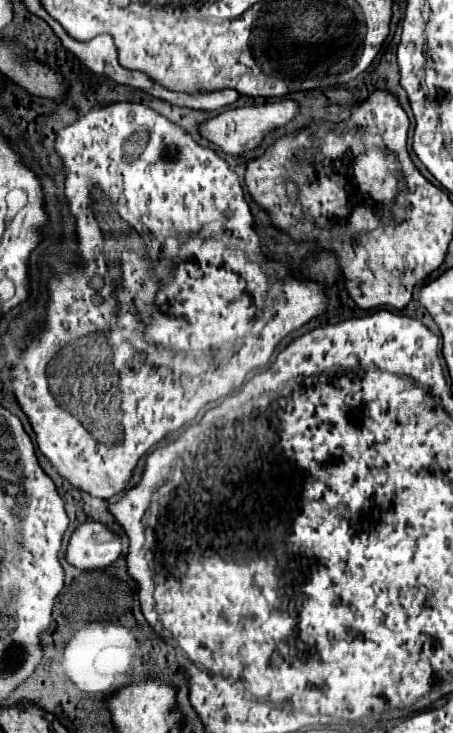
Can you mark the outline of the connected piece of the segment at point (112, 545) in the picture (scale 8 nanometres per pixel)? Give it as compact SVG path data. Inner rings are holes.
M82 523L68 545L68 563L80 569L98 569L112 565L122 553L122 539L118 533L102 523Z

